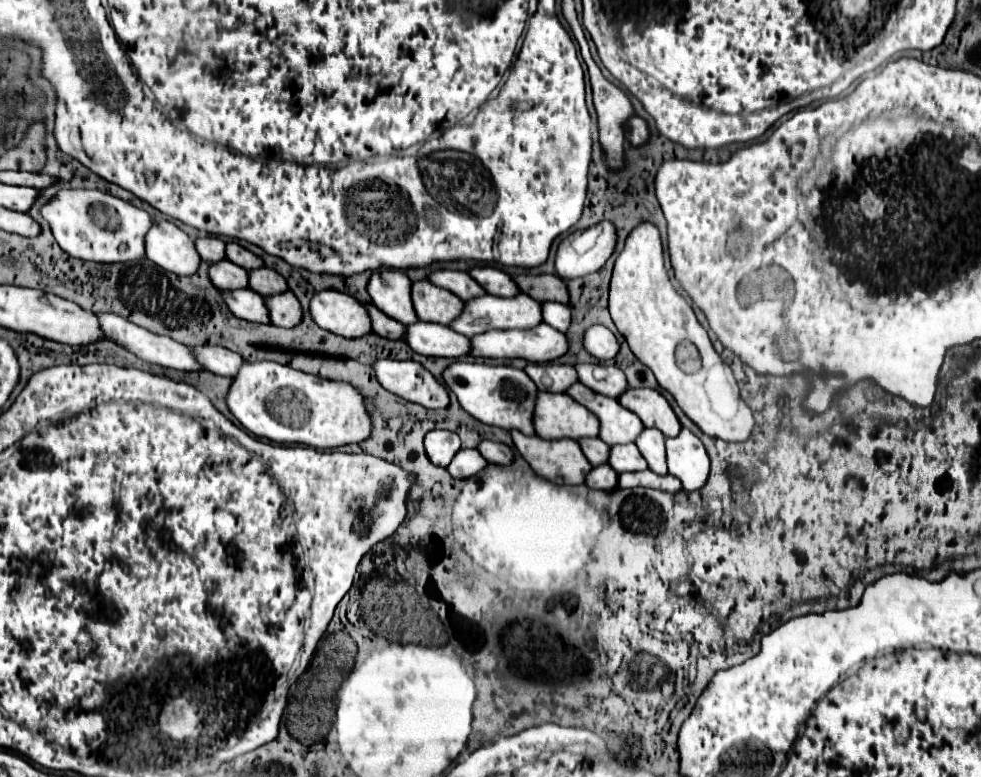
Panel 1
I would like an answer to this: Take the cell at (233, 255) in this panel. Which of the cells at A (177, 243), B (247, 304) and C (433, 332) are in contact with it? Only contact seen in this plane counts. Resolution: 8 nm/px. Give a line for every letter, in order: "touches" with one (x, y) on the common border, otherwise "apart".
A: apart
B: apart
C: apart

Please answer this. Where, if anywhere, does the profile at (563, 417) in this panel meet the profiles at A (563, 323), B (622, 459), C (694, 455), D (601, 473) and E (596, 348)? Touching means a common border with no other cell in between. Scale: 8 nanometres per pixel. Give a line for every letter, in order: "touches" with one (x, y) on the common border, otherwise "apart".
A: apart
B: apart
C: apart
D: apart
E: apart

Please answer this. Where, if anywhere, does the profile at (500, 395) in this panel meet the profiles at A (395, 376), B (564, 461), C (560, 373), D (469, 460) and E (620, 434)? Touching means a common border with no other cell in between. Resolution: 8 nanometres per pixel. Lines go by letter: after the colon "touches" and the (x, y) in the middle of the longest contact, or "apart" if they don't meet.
A: touches (445, 385)
B: touches (522, 433)
C: touches (532, 380)
D: apart
E: apart

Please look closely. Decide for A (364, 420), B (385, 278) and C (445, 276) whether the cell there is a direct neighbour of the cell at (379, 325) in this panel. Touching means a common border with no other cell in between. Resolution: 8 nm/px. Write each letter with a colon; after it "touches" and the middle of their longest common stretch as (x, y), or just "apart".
A: apart
B: touches (388, 315)
C: apart

